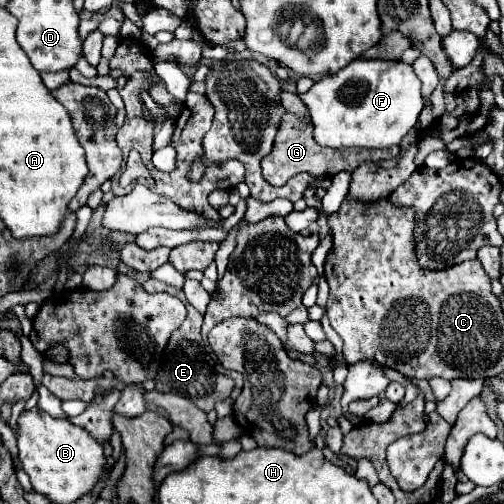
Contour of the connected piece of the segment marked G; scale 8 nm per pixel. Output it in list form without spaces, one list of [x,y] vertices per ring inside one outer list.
[[[283,113],[281,125],[273,143],[273,151],[261,161],[263,167],[263,177],[275,185],[281,187],[285,185],[293,175],[297,173],[309,173],[317,179],[329,179],[337,175],[339,171],[353,171],[357,165],[363,161],[381,161],[381,159],[391,159],[399,153],[399,147],[393,149],[329,149],[329,147],[317,147],[317,141],[311,135],[313,125],[309,125],[307,119],[301,119],[299,115],[293,113]]]

